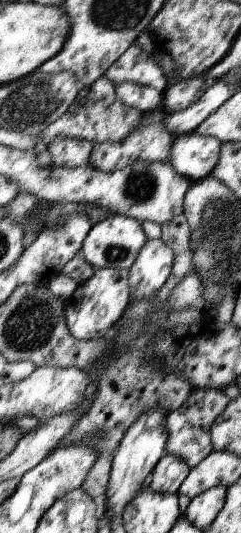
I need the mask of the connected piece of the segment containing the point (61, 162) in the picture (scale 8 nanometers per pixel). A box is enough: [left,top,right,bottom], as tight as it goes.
[46,135,93,168]

